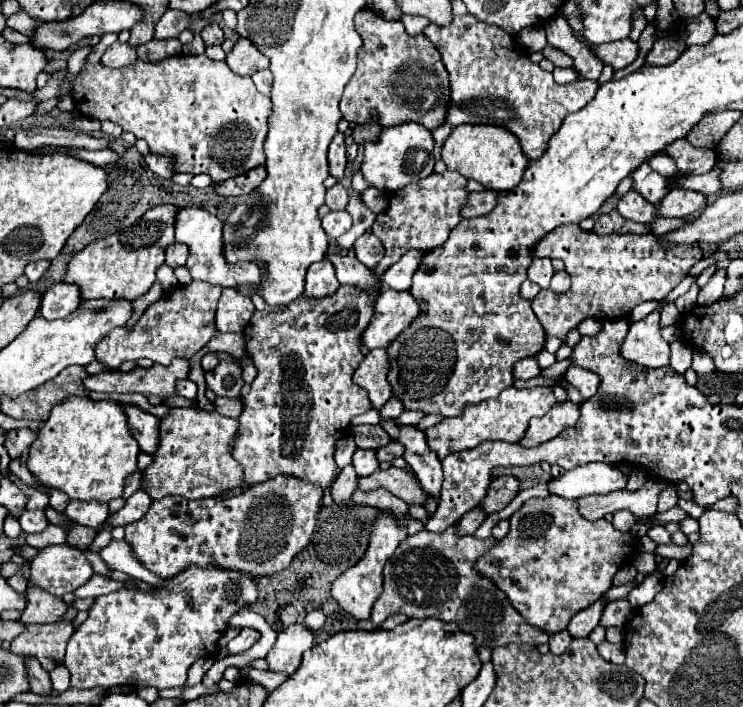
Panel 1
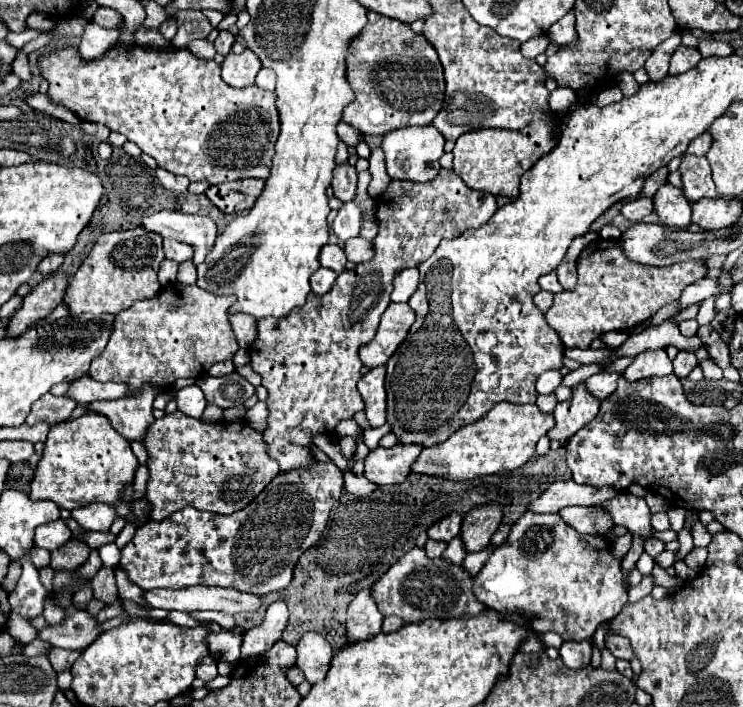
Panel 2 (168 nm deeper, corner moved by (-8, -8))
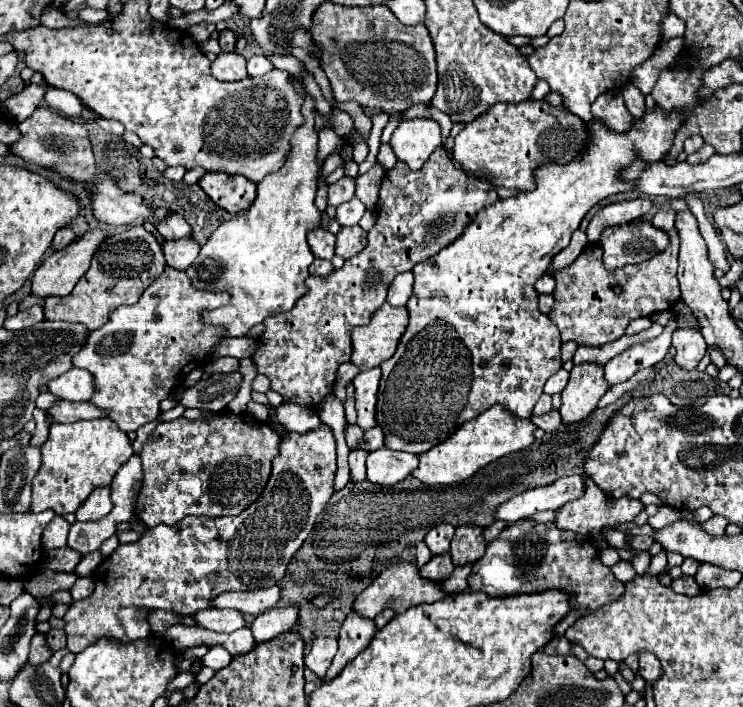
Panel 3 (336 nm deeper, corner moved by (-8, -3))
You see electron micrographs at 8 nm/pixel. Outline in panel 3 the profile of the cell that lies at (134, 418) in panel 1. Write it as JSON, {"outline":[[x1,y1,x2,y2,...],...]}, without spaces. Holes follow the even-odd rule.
{"outline":[[58,400,54,406,50,406,50,412,46,414,52,418,52,422,62,422,62,424,106,416,103,410,96,408,90,402,70,402,70,400]]}

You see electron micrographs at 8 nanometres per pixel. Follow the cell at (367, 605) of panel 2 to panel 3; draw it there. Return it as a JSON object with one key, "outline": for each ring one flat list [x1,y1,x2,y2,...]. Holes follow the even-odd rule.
{"outline":[[350,612,342,624,342,630,340,630,340,648,338,648,338,654,334,656,332,660,332,666,328,668,326,676,322,678,322,682,330,682,334,680,342,668,354,660,368,644,370,640,374,638,376,634,376,626,372,620,366,620,366,618,360,618,356,612]]}

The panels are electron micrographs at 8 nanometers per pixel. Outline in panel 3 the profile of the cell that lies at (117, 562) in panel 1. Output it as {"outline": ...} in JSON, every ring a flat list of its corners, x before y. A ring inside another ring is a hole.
{"outline":[[213,646,202,657,203,665,214,669,220,670,231,662,232,656,222,646]]}

